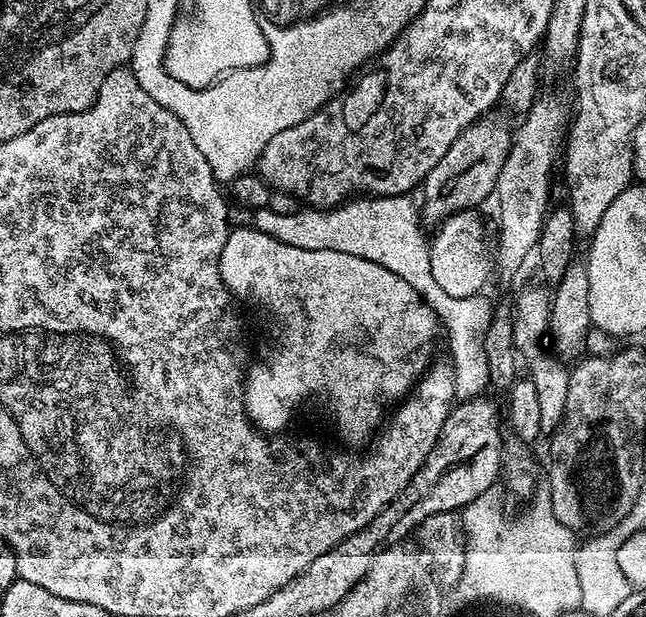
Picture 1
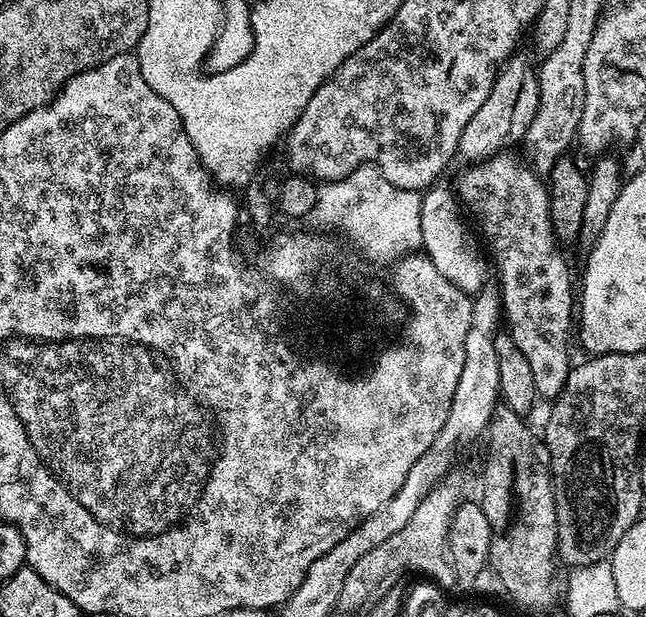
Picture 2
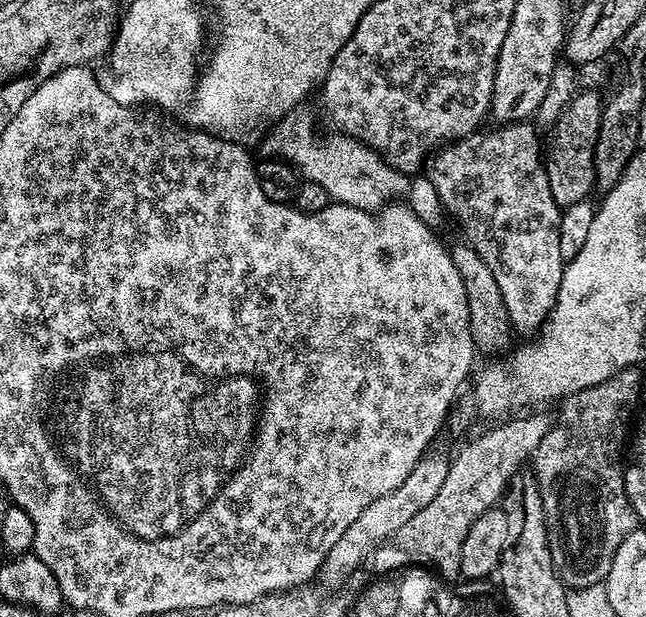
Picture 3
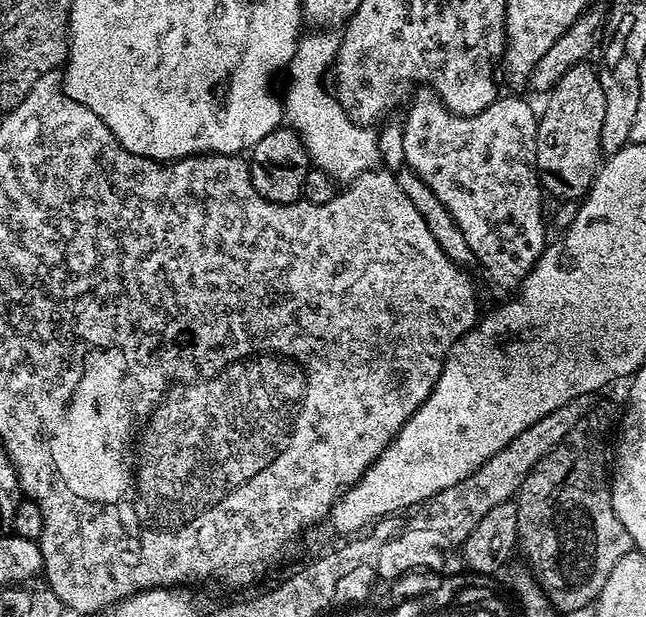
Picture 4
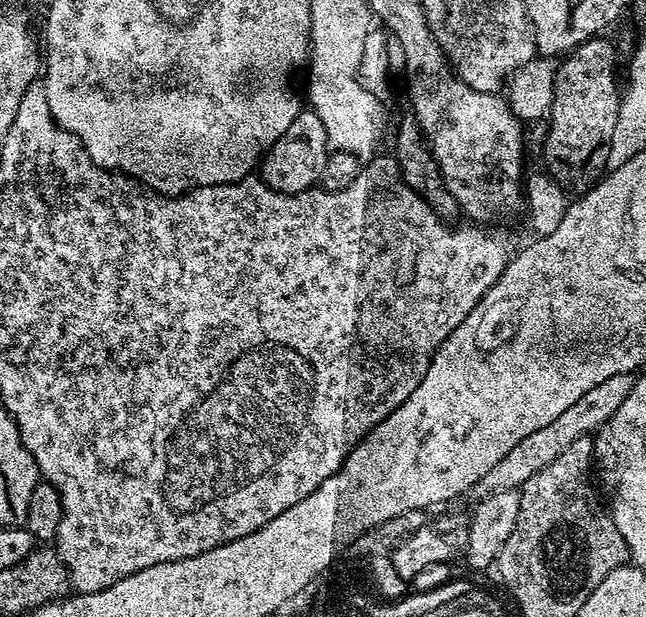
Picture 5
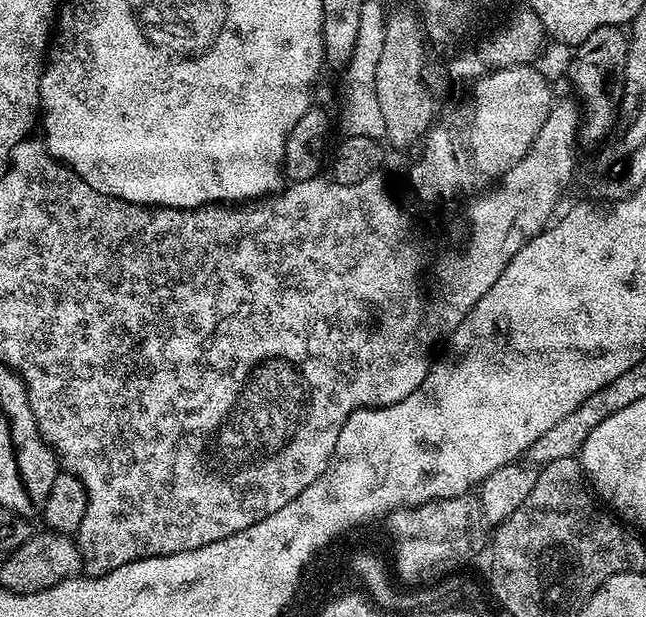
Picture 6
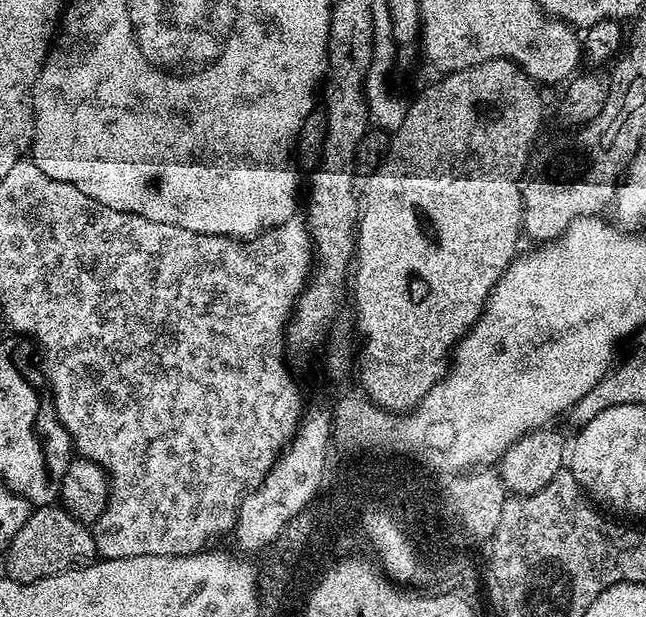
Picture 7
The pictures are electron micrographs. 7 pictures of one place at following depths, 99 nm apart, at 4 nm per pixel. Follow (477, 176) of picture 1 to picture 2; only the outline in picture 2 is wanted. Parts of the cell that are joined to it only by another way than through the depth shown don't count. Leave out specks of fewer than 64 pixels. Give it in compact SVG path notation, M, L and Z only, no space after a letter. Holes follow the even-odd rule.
M523 50L517 51L515 54L508 57L507 60L504 61L504 65L500 67L500 73L496 76L496 81L494 82L494 86L490 90L490 94L486 94L486 102L482 102L482 106L478 106L478 111L474 114L474 118L470 118L470 123L466 126L466 130L462 130L462 138L458 142L458 146L456 147L459 159L464 159L464 162L479 162L482 160L489 160L491 156L497 156L502 151L511 149L513 146L511 144L519 145L521 141L524 139L524 135L526 134L528 127L530 127L530 122L532 122L535 114L536 108L538 108L539 104L539 74L537 72L537 65L533 62L530 57L527 56Z

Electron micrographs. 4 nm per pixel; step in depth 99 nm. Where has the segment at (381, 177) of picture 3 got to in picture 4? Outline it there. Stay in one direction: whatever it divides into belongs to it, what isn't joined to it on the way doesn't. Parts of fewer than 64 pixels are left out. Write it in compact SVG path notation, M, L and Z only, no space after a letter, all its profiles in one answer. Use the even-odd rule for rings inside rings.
M332 30L312 31L316 32L301 35L294 58L286 69L288 89L282 92L283 123L296 132L306 146L311 167L320 168L338 182L351 182L379 165L376 163L380 160L380 140L376 137L375 127L356 124L350 119L326 83L326 77L336 63L340 36L328 32Z

